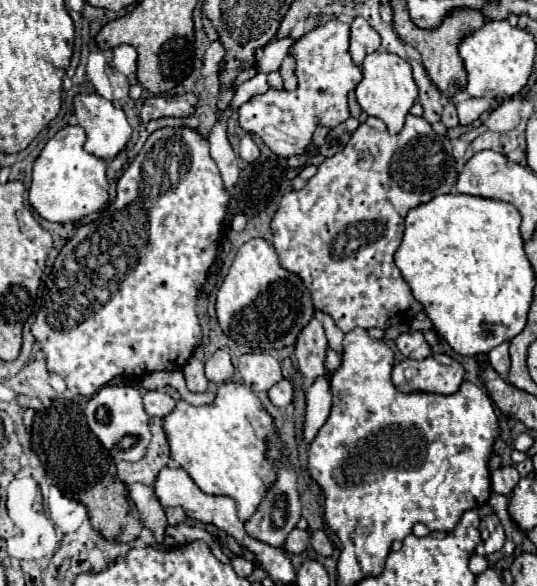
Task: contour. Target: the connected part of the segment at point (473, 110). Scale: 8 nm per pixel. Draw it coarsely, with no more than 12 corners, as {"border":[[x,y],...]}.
{"border":[[471,99],[455,105],[461,125],[471,125],[491,107],[489,99]]}

